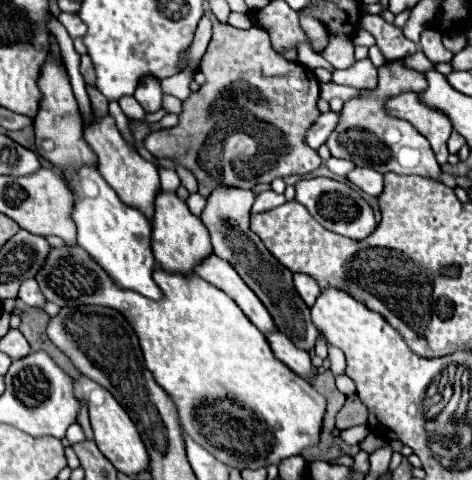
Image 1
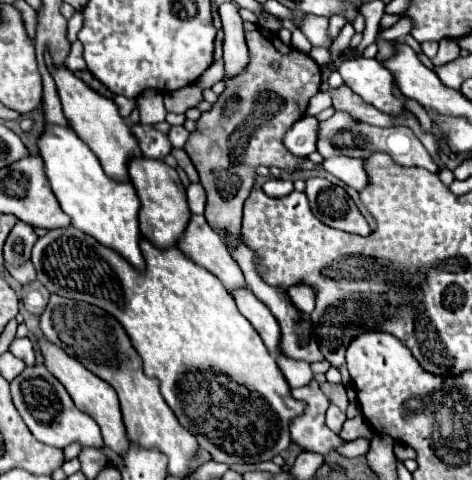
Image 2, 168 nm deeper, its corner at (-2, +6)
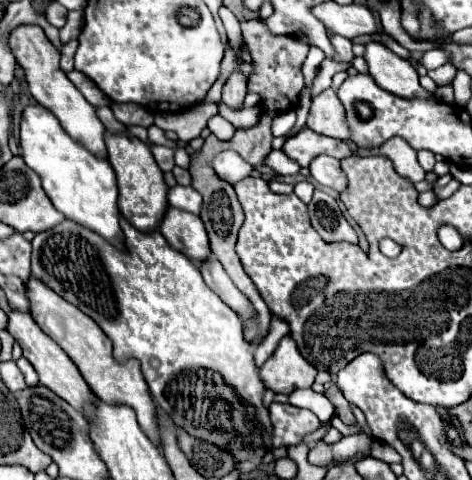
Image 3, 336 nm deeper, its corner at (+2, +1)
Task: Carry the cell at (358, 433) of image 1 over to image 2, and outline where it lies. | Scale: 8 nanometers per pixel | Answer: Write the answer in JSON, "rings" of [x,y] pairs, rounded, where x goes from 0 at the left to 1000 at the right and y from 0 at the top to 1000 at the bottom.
{"rings":[[[659,792],[650,804],[617,813],[617,825],[646,838],[646,858],[621,871],[621,879],[612,883],[617,921],[625,921],[650,942],[676,942],[686,952],[706,933],[727,925],[727,917],[714,913],[714,904],[706,904],[689,883],[689,854],[697,833],[689,829],[667,792]]]}

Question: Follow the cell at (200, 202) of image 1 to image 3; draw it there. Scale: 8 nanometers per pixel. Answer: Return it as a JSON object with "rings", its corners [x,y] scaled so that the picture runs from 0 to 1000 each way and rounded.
{"rings":[[[367,390],[358,398],[358,427],[371,431],[371,435],[383,435],[383,440],[400,440],[400,444],[413,444],[422,448],[426,444],[426,402],[413,398],[409,390]]]}

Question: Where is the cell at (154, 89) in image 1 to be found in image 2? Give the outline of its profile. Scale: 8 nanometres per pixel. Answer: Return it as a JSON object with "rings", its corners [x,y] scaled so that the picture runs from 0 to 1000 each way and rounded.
{"rings":[[[316,188],[303,192],[290,204],[290,221],[294,221],[294,238],[299,238],[299,258],[333,258],[350,250],[350,221],[345,221],[345,200]]]}

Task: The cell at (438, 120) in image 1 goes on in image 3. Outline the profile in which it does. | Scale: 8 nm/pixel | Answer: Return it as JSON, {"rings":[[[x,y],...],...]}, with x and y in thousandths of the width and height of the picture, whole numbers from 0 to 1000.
{"rings":[[[689,185],[680,198],[659,206],[650,265],[663,273],[676,273],[680,281],[697,281],[697,285],[731,290],[731,294],[744,290],[731,223],[722,219],[710,185]]]}

